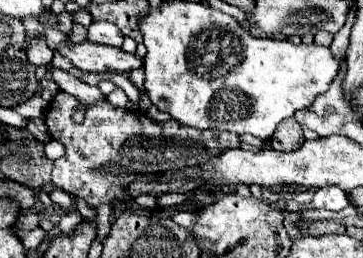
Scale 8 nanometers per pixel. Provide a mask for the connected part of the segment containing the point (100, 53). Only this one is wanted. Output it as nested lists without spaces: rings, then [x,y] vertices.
[[[62,41],[56,47],[56,53],[68,57],[78,69],[102,73],[102,71],[118,71],[118,73],[130,73],[142,65],[142,59],[136,55],[130,55],[118,47],[106,47],[100,43],[72,43]]]

